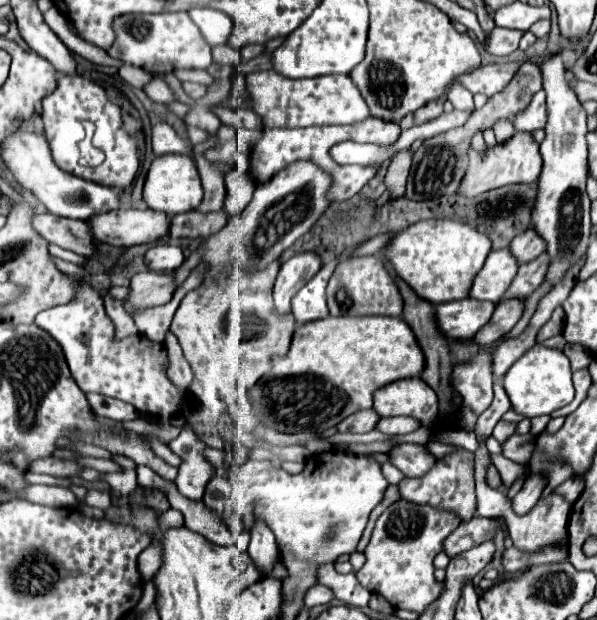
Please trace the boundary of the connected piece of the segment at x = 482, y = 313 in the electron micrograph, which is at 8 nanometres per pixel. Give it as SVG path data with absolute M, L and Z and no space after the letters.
M464 298L436 306L436 320L448 340L472 338L484 324L488 324L494 304Z

